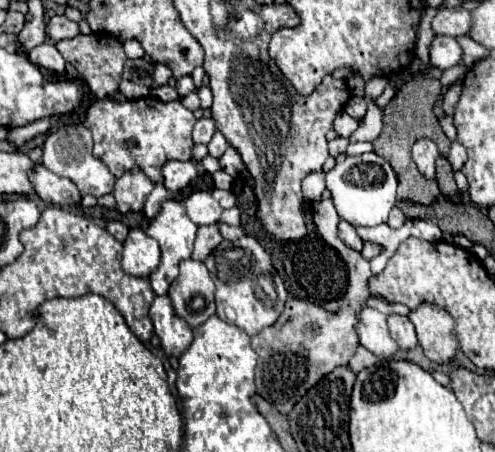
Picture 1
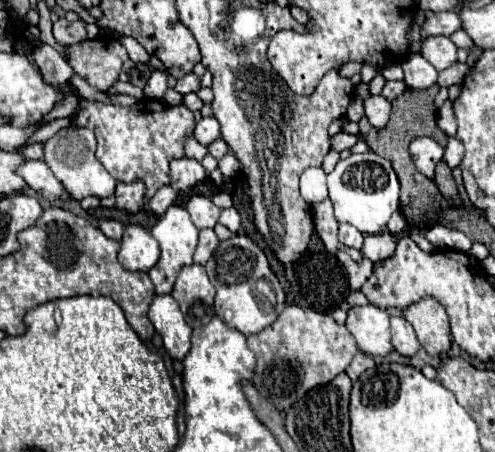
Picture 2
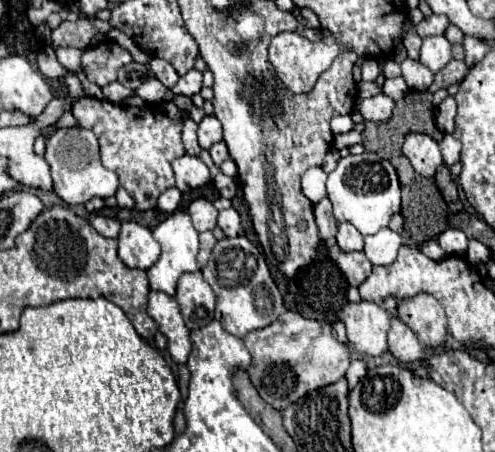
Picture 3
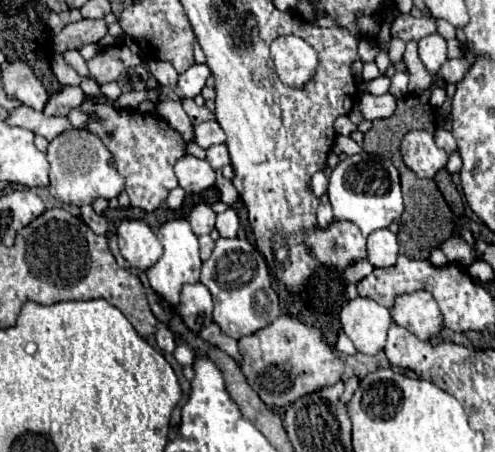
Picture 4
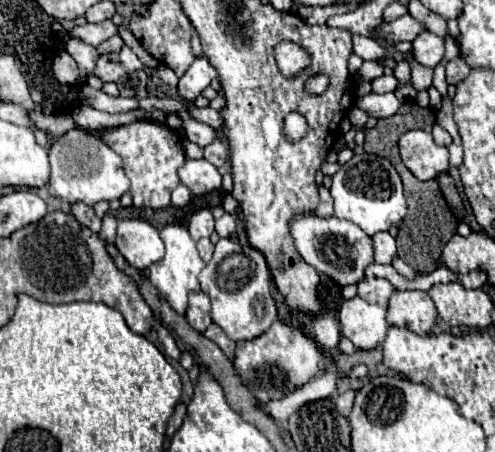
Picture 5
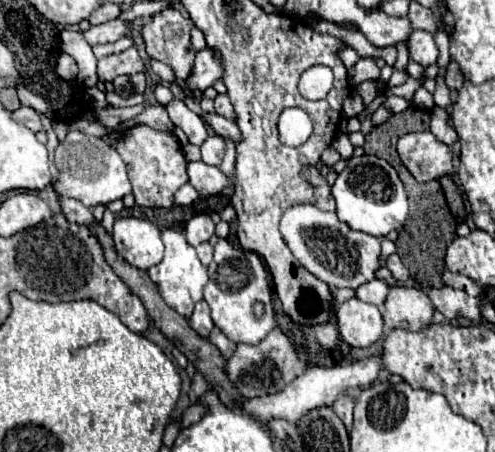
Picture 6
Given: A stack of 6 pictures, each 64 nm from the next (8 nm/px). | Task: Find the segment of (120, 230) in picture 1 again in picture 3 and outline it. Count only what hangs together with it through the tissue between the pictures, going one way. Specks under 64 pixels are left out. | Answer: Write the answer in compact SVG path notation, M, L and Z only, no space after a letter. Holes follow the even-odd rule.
M88 214L88 222L92 224L92 228L98 234L102 234L106 238L116 238L120 232L120 222L106 218L106 216L100 216L100 214Z

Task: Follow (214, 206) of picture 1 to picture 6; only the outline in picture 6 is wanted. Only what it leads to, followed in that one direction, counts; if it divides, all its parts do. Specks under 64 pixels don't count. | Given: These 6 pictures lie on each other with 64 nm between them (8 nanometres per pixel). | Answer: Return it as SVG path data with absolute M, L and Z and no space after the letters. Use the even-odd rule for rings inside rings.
M200 214L200 216L194 216L188 224L186 224L186 240L188 244L192 246L198 246L202 242L208 242L210 236L214 234L214 222L210 220L208 214Z

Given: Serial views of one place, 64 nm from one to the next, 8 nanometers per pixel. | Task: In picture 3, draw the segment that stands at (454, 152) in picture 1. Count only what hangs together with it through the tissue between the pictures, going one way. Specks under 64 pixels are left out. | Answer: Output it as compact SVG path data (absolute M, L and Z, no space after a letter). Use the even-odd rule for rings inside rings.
M444 134L444 138L440 140L440 150L442 150L442 156L444 156L444 162L446 166L452 166L454 162L460 160L460 142L452 136L452 134Z

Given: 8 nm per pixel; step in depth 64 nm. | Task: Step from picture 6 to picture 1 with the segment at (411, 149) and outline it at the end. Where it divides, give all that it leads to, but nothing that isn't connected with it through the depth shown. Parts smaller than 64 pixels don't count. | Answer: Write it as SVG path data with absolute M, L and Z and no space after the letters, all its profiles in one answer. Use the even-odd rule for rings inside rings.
M420 138L412 146L412 160L426 178L434 178L434 162L440 156L438 146L430 138Z

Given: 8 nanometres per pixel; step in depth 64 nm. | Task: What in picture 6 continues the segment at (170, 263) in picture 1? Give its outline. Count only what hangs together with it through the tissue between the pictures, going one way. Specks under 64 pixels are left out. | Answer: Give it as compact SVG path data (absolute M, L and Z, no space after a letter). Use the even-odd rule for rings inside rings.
M164 230L162 232L162 242L166 246L164 258L160 264L152 266L148 270L148 276L152 278L152 282L156 282L160 296L164 298L164 302L170 308L176 308L176 312L180 312L180 316L190 318L192 316L192 308L196 306L196 302L202 300L202 290L204 284L208 282L208 270L206 266L202 266L202 262L196 256L196 250L186 242L184 232L178 230Z

